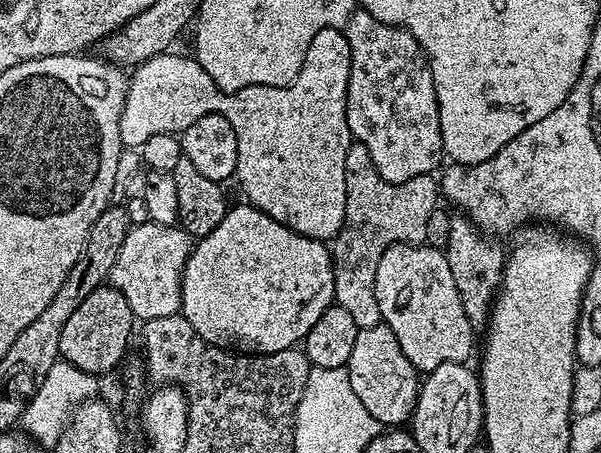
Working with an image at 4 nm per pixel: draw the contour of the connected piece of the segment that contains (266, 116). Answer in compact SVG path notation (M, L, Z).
M326 27L313 37L297 77L285 87L253 85L232 91L217 104L217 112L226 117L237 133L235 175L247 194L246 202L264 211L281 225L299 235L320 241L334 240L345 217L348 177L345 165L353 151L353 136L347 124L349 89L349 41L338 27Z

